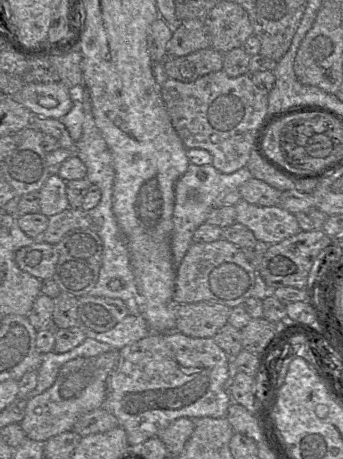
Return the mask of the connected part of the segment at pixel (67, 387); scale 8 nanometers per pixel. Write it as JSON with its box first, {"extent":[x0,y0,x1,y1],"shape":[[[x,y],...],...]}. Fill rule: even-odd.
{"extent":[19,350,119,442],"shape":[[[119,350],[67,361],[60,368],[51,387],[34,397],[28,397],[25,416],[19,423],[26,437],[45,442],[53,436],[72,431],[81,415],[101,408],[106,396],[106,380],[117,365]]]}

